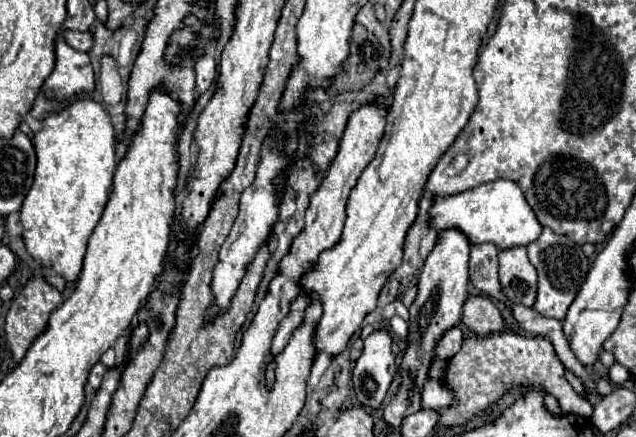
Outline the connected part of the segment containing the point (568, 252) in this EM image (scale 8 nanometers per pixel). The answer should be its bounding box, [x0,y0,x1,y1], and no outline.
[527,228,589,320]

